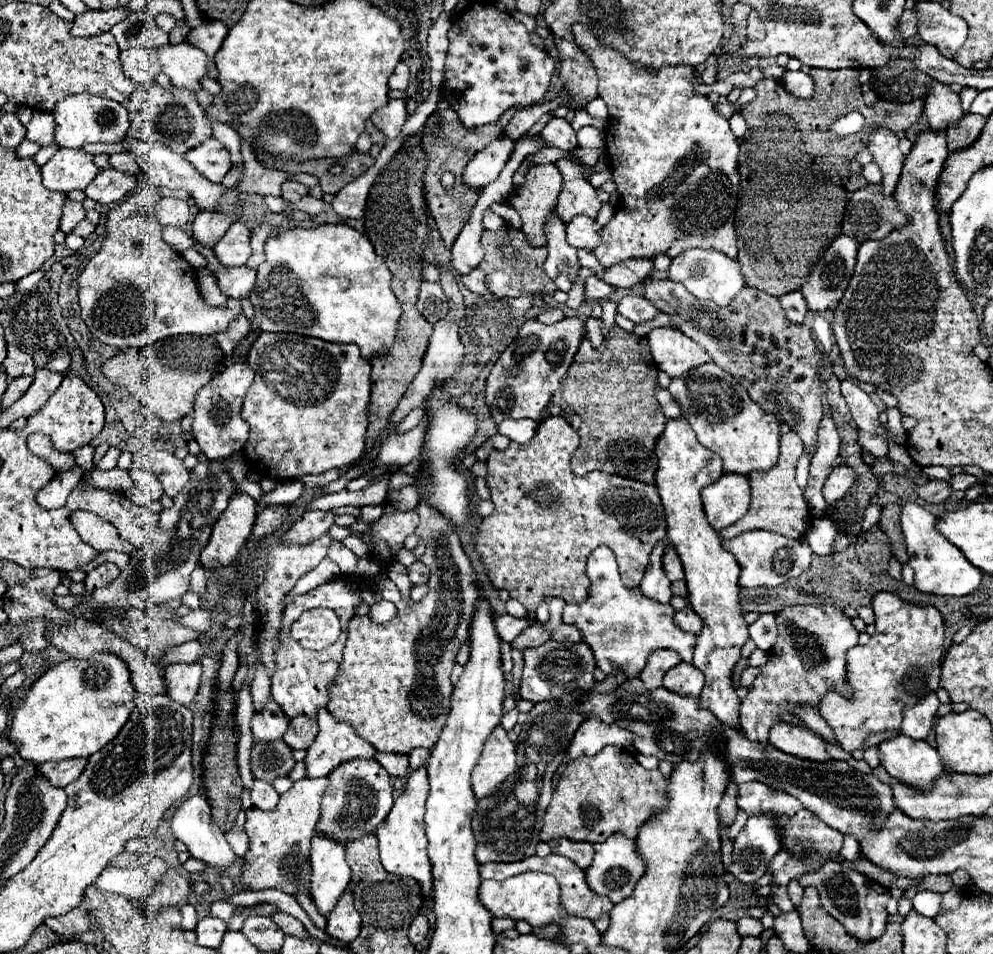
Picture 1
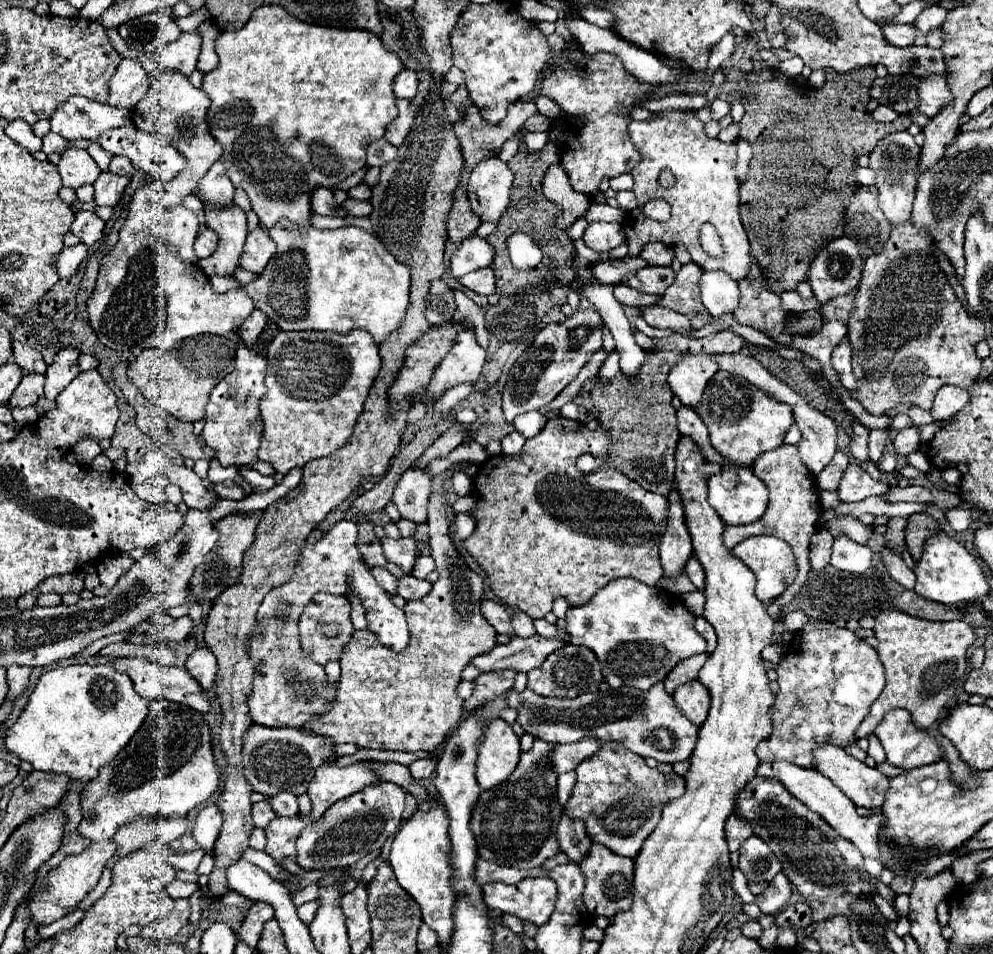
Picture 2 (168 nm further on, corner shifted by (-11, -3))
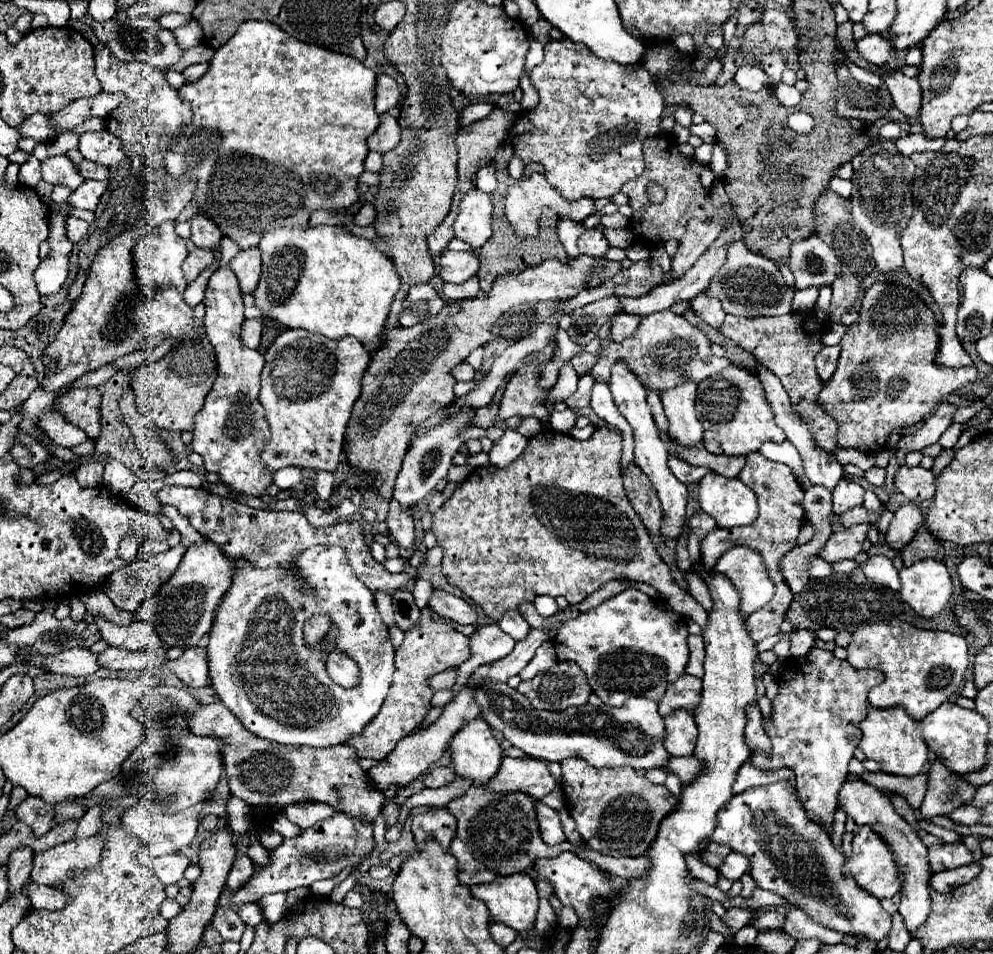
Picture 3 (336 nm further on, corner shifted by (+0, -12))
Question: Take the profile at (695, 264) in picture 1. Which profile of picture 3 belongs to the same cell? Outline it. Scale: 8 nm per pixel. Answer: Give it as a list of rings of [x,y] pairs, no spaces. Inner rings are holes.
[[[705,291],[699,293],[693,301],[691,301],[691,307],[693,311],[705,321],[709,323],[711,327],[719,329],[723,325],[723,319],[725,319],[725,311],[721,309],[721,303],[713,297],[709,297]]]

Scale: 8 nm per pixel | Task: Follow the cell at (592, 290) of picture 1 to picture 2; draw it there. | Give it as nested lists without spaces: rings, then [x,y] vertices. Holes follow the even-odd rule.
[[[616,284],[612,288],[612,294],[624,306],[640,306],[640,308],[646,308],[646,306],[652,306],[652,304],[656,304],[660,300],[658,296],[646,296],[644,292],[636,292],[634,288],[630,288],[626,284]]]

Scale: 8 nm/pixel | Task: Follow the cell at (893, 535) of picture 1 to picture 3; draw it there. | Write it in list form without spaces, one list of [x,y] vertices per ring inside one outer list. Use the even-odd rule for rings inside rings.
[[[921,527],[917,531],[917,535],[913,537],[913,541],[909,545],[905,545],[905,549],[901,549],[901,559],[903,559],[905,567],[909,567],[909,565],[929,559],[929,557],[943,561],[945,549],[943,549],[941,541],[937,541],[925,527]]]

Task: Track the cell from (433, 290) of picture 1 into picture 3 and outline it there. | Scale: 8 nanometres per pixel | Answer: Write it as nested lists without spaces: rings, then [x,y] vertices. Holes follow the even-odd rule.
[[[413,285],[403,301],[403,309],[399,313],[401,327],[413,327],[429,317],[435,317],[443,307],[443,299],[431,285]]]

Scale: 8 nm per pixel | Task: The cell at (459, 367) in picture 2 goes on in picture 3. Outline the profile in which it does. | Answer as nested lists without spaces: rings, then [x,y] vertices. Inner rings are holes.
[[[463,361],[463,363],[459,363],[459,365],[453,369],[453,377],[455,377],[457,381],[471,381],[471,379],[475,377],[475,371],[471,369],[471,365],[469,365],[467,361]]]

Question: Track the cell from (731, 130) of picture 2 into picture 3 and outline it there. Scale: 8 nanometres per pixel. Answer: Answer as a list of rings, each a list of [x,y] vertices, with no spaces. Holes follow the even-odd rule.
[[[703,143],[701,147],[697,147],[695,149],[695,161],[699,161],[701,165],[705,165],[705,167],[709,167],[711,165],[711,151],[713,151],[713,145],[709,145],[709,143]]]

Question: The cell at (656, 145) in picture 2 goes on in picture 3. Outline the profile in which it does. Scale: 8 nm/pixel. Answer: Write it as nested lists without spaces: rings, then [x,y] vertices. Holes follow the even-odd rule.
[[[663,133],[659,137],[645,139],[643,159],[645,159],[643,173],[621,187],[621,193],[625,193],[631,199],[631,207],[633,207],[631,227],[635,231],[635,237],[647,245],[665,243],[667,239],[679,241],[691,217],[707,219],[707,215],[701,209],[701,203],[705,201],[711,183],[715,183],[715,175],[709,167],[697,163],[695,159],[687,159],[687,157],[683,159],[683,155],[677,149],[677,141],[673,133]],[[655,181],[665,189],[665,199],[661,203],[651,203],[647,197],[647,187],[649,183],[655,183]]]

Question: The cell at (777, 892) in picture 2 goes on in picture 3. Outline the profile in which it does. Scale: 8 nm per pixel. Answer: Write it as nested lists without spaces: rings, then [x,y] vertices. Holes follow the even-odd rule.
[[[727,909],[721,917],[721,921],[727,925],[731,933],[737,933],[741,927],[749,925],[751,919],[753,919],[753,913],[747,909]]]

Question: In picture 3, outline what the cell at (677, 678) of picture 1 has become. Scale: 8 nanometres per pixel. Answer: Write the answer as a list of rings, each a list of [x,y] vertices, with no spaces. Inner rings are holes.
[[[677,709],[665,719],[663,747],[669,755],[691,755],[697,741],[697,727],[691,713]]]

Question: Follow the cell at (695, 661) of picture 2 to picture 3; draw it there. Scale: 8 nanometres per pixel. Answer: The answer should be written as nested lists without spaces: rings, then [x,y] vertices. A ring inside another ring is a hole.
[[[681,675],[673,685],[669,685],[665,697],[659,701],[659,715],[667,717],[677,709],[685,709],[693,713],[693,709],[701,701],[701,679]]]

